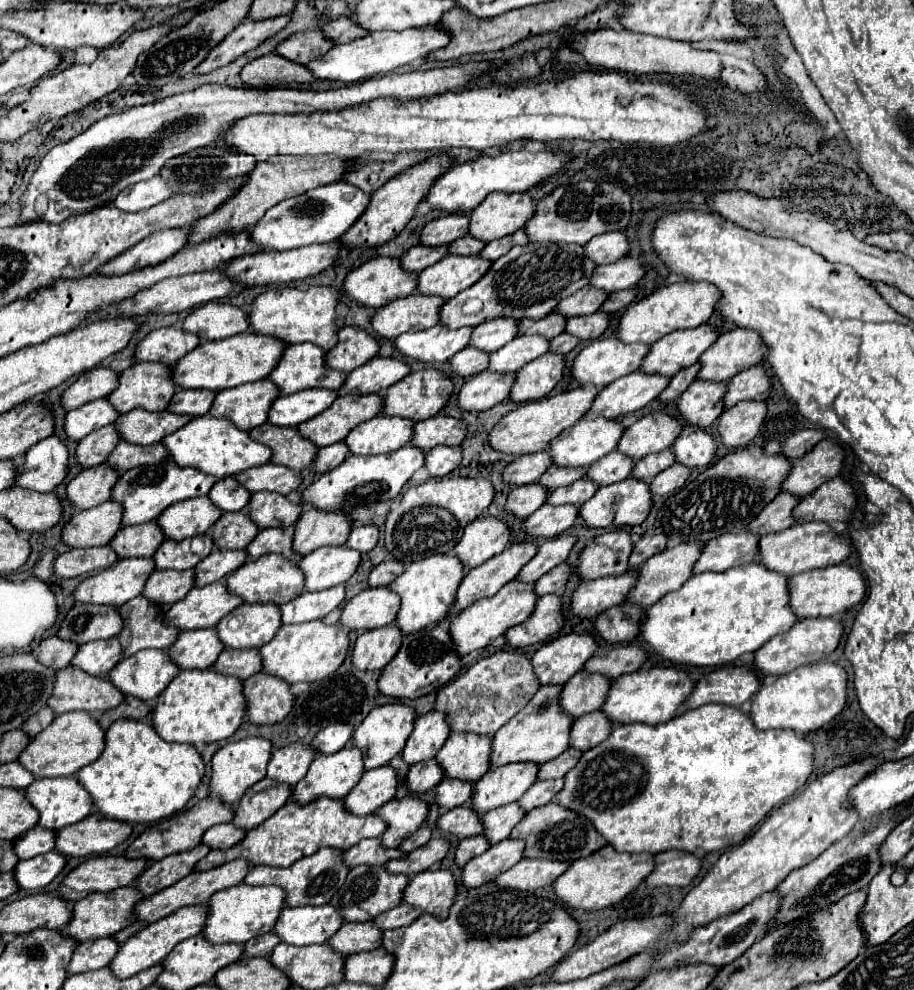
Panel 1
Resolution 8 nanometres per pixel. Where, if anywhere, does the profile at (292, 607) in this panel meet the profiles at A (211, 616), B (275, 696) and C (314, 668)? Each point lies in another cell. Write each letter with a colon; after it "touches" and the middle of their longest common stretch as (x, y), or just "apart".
A: apart
B: apart
C: touches (302, 622)

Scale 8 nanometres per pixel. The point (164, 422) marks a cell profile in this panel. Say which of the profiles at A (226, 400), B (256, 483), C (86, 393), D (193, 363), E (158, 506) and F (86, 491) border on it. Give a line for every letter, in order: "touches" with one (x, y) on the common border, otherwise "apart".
A: apart
B: apart
C: apart
D: apart
E: apart
F: apart

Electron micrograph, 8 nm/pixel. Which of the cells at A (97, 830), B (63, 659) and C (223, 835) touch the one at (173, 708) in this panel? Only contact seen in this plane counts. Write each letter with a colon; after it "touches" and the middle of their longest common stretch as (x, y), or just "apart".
A: apart
B: apart
C: apart

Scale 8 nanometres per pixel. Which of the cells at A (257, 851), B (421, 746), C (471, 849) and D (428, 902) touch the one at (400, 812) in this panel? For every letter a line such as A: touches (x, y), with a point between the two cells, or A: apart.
A: touches (383, 821)
B: apart
C: apart
D: apart

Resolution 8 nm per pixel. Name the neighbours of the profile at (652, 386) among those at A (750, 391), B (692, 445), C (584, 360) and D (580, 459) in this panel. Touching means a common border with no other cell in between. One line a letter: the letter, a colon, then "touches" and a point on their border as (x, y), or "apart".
A: apart
B: apart
C: touches (620, 377)
D: touches (602, 416)

